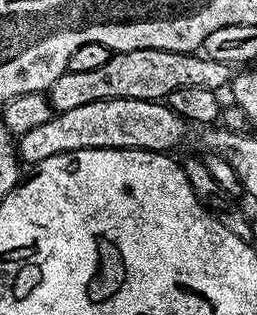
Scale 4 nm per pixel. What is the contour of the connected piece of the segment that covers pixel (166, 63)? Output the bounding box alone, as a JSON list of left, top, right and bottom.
[46,48,233,112]

